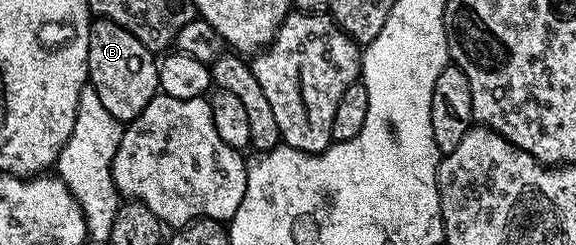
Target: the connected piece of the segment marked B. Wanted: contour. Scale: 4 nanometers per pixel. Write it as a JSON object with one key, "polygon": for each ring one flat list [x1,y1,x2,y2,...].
{"polygon":[[96,18,89,29,89,57,87,58,89,86,97,89,101,105,117,121,124,125,131,123,153,101,159,90,159,64,156,52,149,50,129,29,108,19]]}

